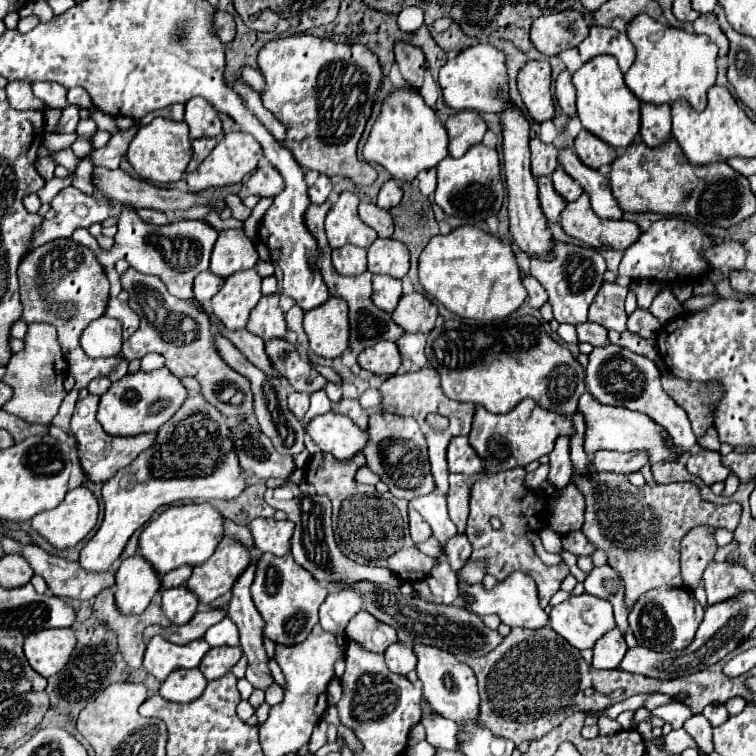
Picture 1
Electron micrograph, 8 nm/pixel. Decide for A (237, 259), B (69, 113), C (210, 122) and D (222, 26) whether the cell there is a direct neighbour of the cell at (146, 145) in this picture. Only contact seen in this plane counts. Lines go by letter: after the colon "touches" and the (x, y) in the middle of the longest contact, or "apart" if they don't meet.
A: apart
B: apart
C: touches (188, 129)
D: apart

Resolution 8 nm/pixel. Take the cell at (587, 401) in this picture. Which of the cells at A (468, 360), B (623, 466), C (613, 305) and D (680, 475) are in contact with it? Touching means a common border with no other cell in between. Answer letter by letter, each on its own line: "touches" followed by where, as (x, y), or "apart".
A: touches (584, 425)
B: touches (623, 452)
C: apart
D: touches (667, 462)

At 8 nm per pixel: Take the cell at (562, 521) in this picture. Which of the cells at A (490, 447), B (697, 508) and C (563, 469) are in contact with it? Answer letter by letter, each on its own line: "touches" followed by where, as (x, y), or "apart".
A: touches (503, 470)
B: touches (584, 502)
C: touches (562, 491)

